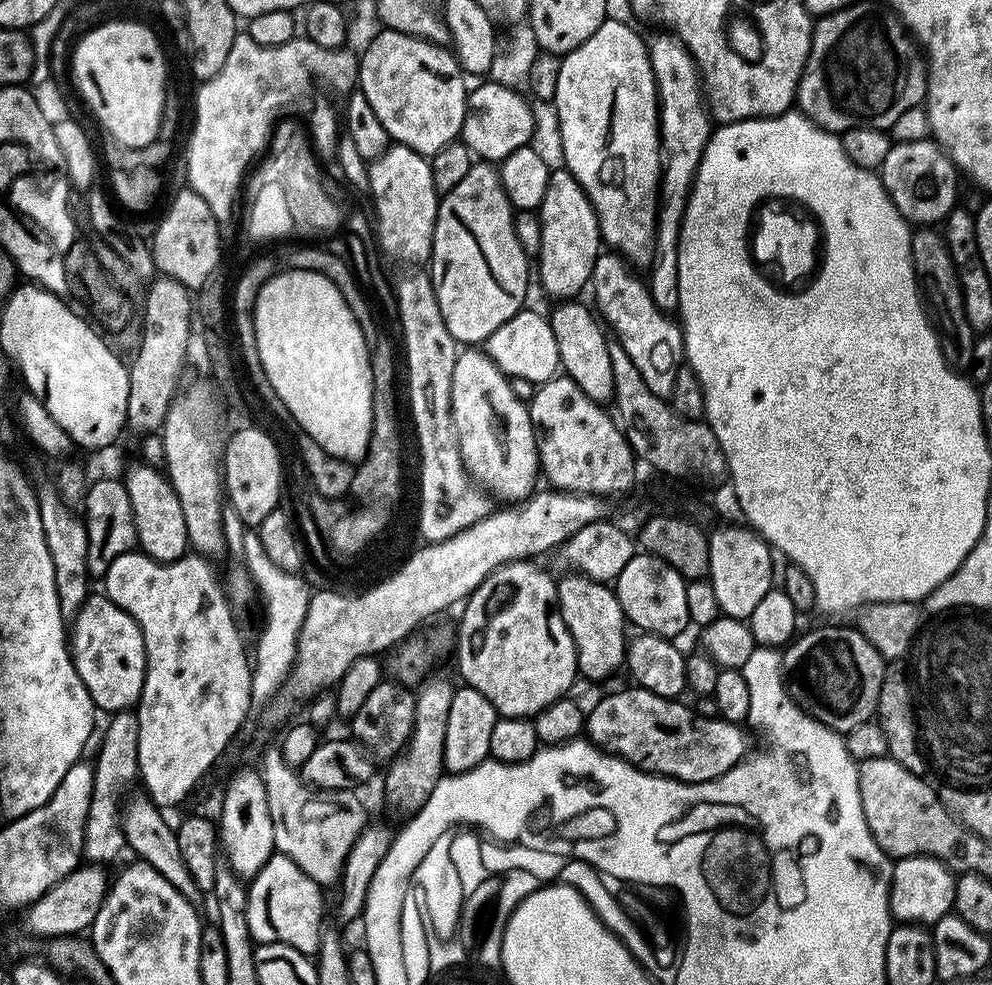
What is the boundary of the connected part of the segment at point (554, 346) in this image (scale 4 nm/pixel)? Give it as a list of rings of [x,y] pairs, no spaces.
[[[521,310],[510,318],[510,322],[502,322],[494,334],[484,341],[482,347],[489,358],[503,370],[509,378],[522,378],[534,385],[542,385],[561,371],[558,358],[558,338],[554,338],[554,330],[550,326],[548,316],[540,312]]]

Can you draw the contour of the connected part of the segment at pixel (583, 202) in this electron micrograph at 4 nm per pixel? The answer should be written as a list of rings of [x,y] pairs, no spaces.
[[[563,166],[553,167],[548,174],[546,182],[546,196],[542,198],[538,209],[540,221],[542,222],[542,246],[538,253],[540,260],[540,284],[544,287],[544,292],[548,296],[553,296],[553,301],[570,300],[579,297],[580,291],[589,287],[594,270],[594,262],[599,258],[602,251],[602,241],[600,238],[600,227],[598,218],[594,214],[594,206],[582,190],[578,178],[570,174]]]

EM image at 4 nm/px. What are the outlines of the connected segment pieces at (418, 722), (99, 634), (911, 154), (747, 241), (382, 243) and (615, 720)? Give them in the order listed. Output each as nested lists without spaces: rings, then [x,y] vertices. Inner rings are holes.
[[[435,674],[425,676],[415,689],[416,701],[414,702],[412,733],[399,756],[387,765],[387,768],[389,767],[388,773],[384,776],[384,800],[394,811],[401,812],[401,817],[415,816],[418,809],[426,802],[426,798],[430,798],[434,786],[438,786],[440,777],[445,775],[444,742],[446,740],[446,721],[450,718],[450,702],[452,701],[453,691],[454,684],[451,684],[446,677],[435,676]]]
[[[103,594],[89,595],[88,601],[78,610],[75,620],[70,624],[70,651],[72,661],[78,670],[78,678],[86,686],[93,705],[101,713],[115,714],[135,709],[140,702],[142,686],[146,678],[146,646],[142,638],[142,630],[126,610],[122,610],[111,598]]]
[[[929,138],[918,142],[893,143],[886,162],[878,170],[884,189],[890,194],[897,210],[912,226],[936,226],[947,220],[957,207],[956,176],[958,169],[948,153]]]
[[[764,192],[748,208],[748,220],[744,220],[744,256],[748,256],[746,270],[756,272],[776,296],[788,296],[788,300],[808,296],[828,268],[828,228],[824,228],[824,216],[804,196]]]
[[[389,146],[377,160],[368,165],[367,191],[372,192],[372,208],[376,211],[374,235],[378,247],[385,257],[392,260],[424,260],[432,254],[432,225],[438,203],[432,186],[432,165],[414,150],[399,146]]]
[[[631,686],[621,692],[612,692],[604,696],[592,712],[586,716],[586,736],[597,748],[629,760],[635,768],[644,772],[654,772],[657,776],[669,776],[671,780],[681,780],[687,784],[698,782],[710,782],[726,770],[733,768],[739,760],[744,759],[750,751],[748,736],[743,732],[740,724],[732,724],[728,720],[721,720],[719,716],[714,718],[702,718],[687,703],[679,704],[676,698],[659,696],[648,688]]]

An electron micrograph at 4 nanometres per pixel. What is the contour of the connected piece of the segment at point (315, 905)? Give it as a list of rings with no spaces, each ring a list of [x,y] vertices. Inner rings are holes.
[[[279,854],[272,855],[266,862],[266,866],[258,870],[258,874],[252,877],[247,885],[247,889],[246,918],[253,941],[256,944],[274,944],[279,941],[286,946],[294,946],[294,950],[298,950],[303,956],[315,957],[320,950],[320,938],[326,931],[326,925],[324,925],[325,889],[316,884],[314,878],[310,878],[310,874],[306,874],[306,870],[298,867],[290,857]]]

